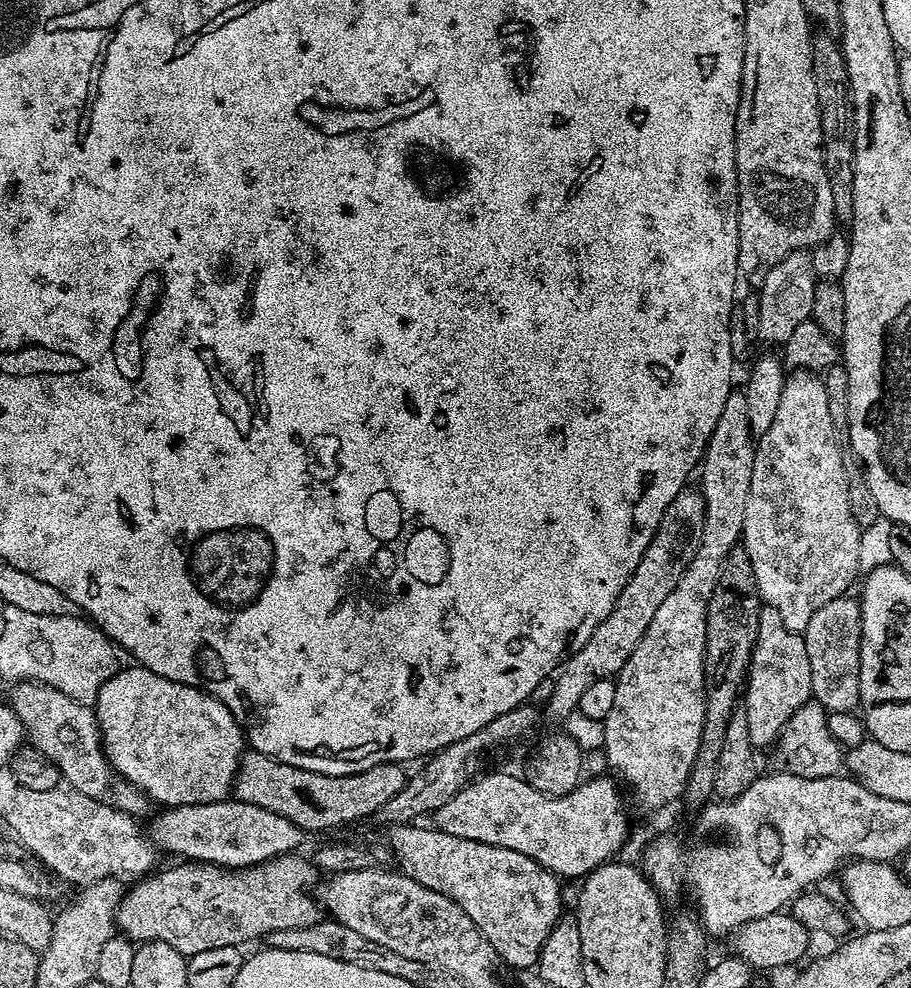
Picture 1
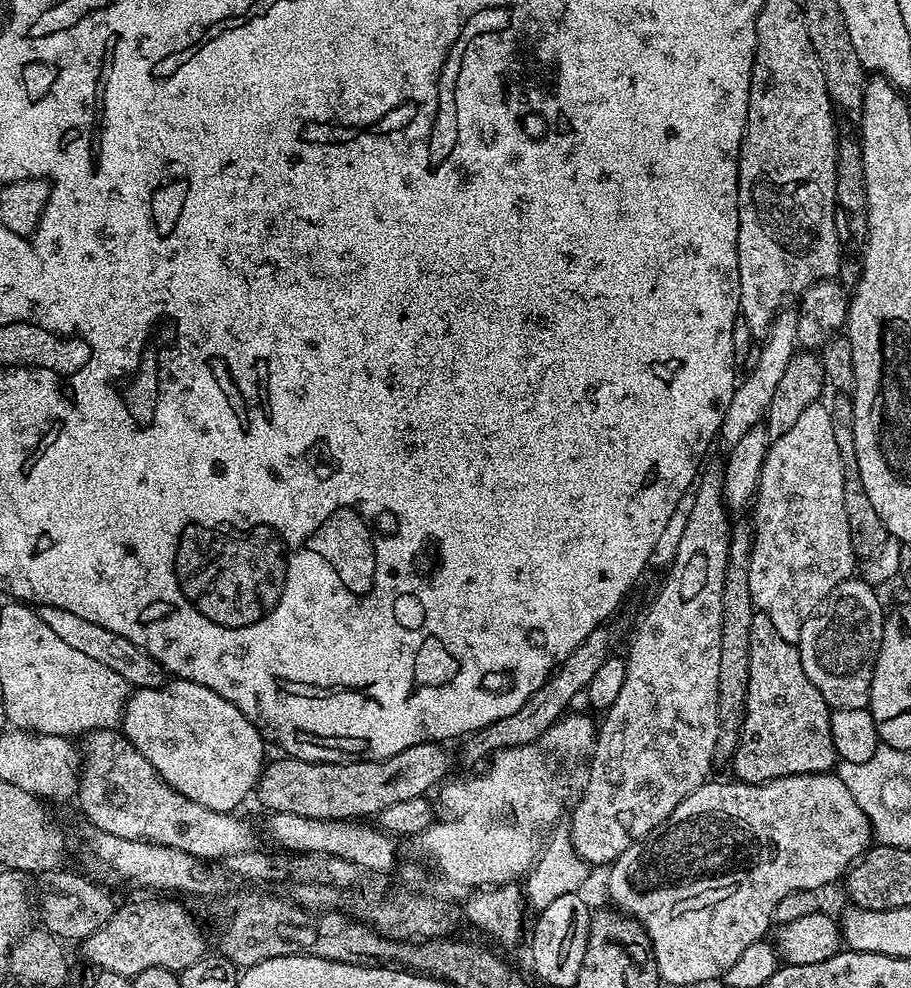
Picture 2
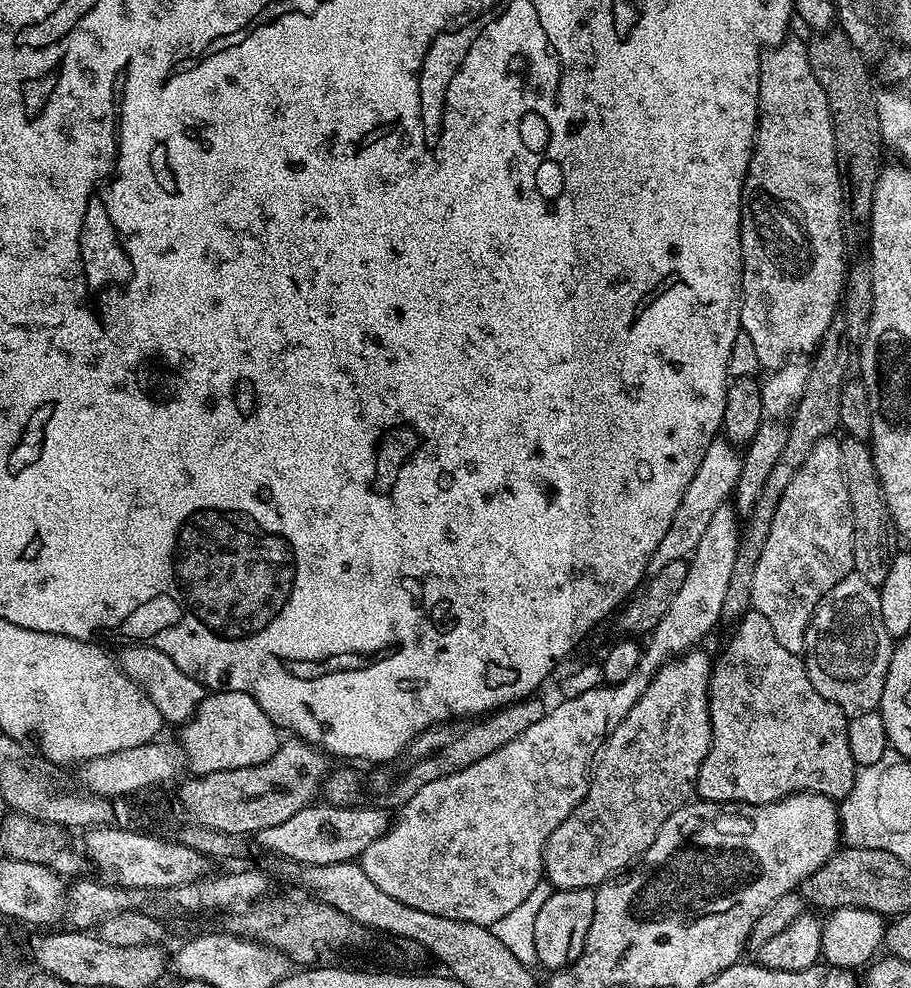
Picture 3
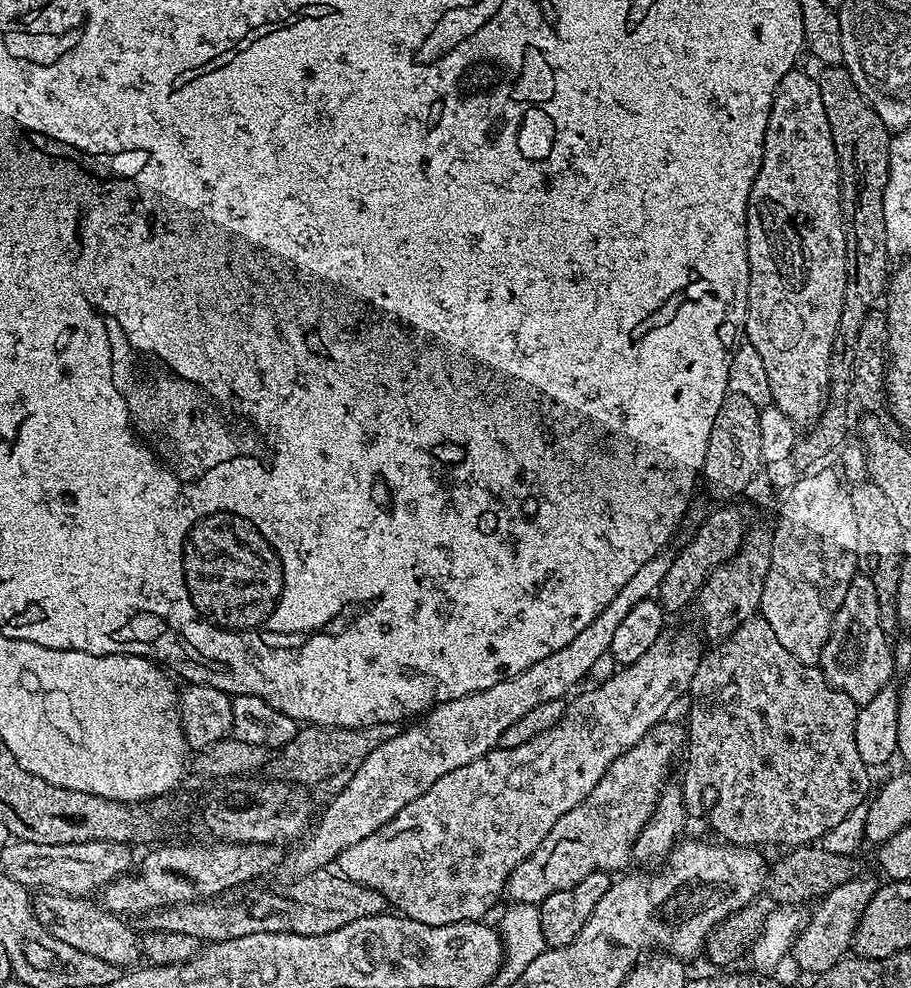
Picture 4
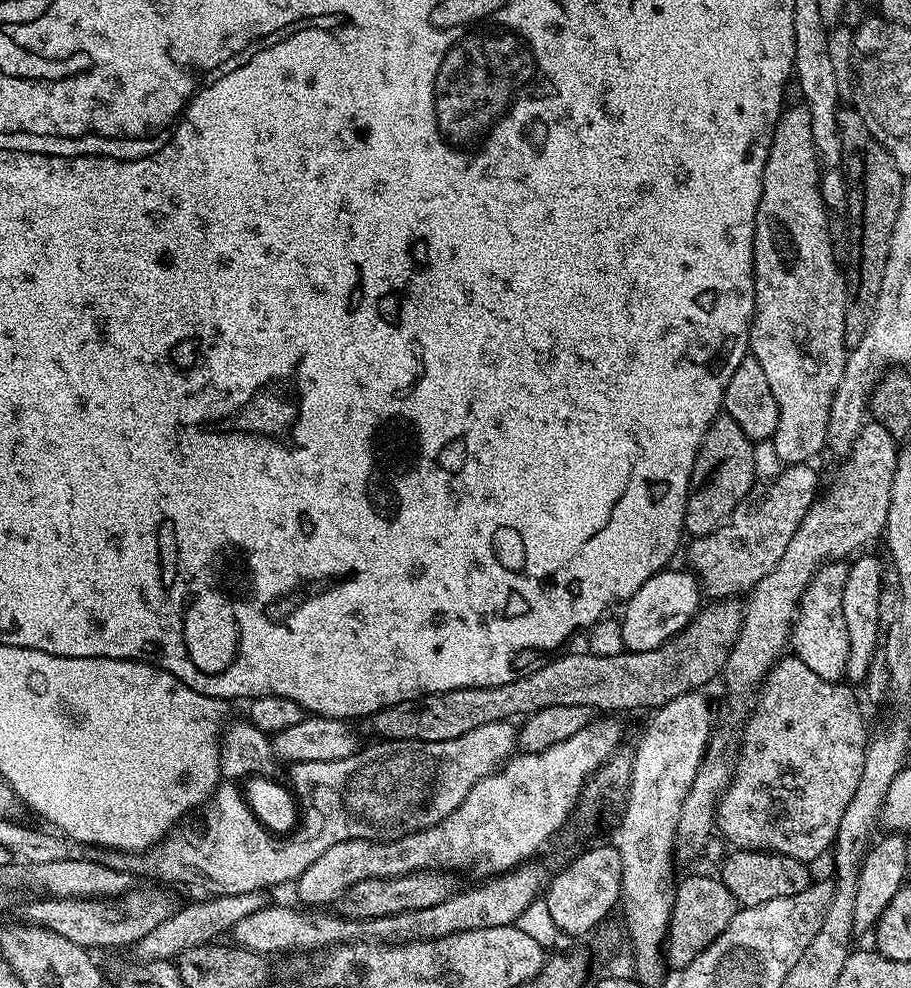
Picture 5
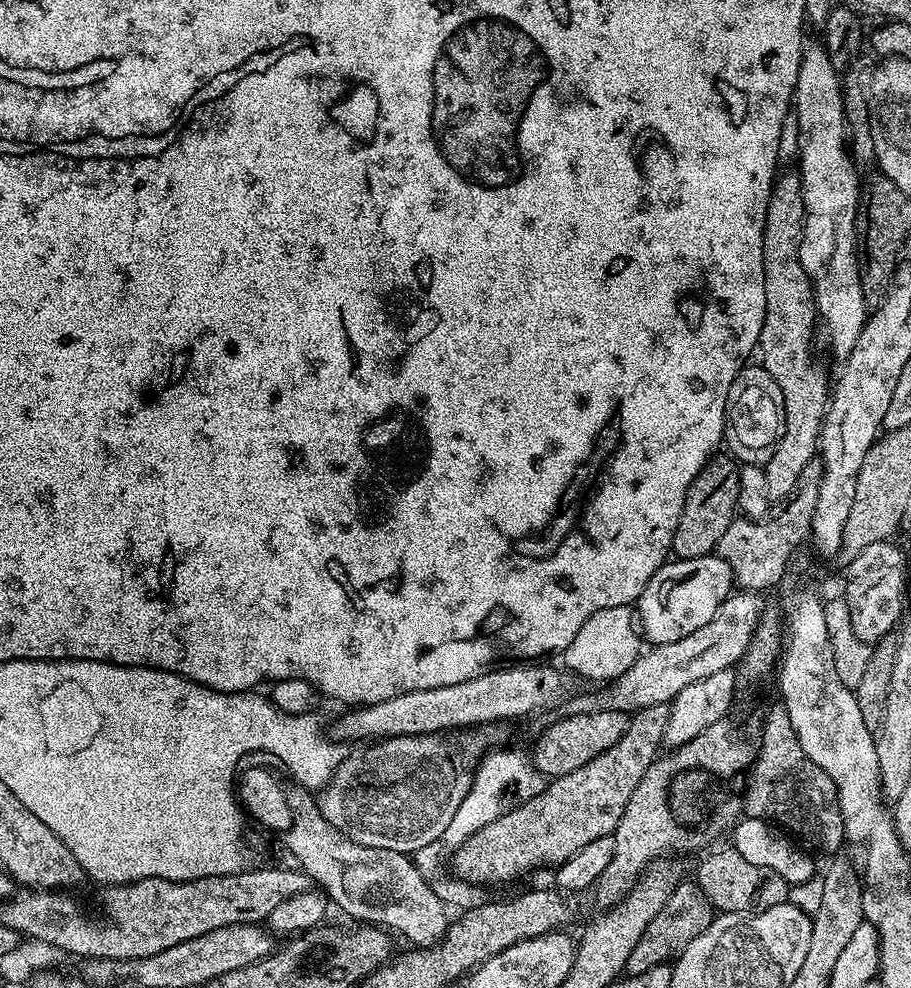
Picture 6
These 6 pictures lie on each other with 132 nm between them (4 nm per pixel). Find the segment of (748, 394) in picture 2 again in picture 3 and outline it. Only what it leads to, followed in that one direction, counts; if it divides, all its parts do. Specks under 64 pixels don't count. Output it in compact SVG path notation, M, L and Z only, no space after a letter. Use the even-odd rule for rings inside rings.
M717 438L710 442L710 446L706 446L702 463L698 466L694 479L690 481L690 486L686 486L686 494L682 494L678 510L674 510L674 522L670 522L670 530L666 530L662 542L658 542L658 550L654 550L650 558L649 573L660 572L662 566L667 566L669 562L688 560L691 557L692 551L702 539L702 533L710 527L718 506L729 503L741 470L742 456L737 445L728 443L727 439Z

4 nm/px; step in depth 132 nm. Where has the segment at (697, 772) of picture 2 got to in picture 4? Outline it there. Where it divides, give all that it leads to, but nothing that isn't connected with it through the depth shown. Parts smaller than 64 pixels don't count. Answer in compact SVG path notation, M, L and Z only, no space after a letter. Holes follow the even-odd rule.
M683 723L655 724L634 746L623 752L602 774L598 786L570 814L562 814L540 845L510 874L506 896L511 903L539 905L558 890L578 886L586 874L619 873L633 863L633 848L639 832L655 810L661 792L669 783L668 767L686 748Z

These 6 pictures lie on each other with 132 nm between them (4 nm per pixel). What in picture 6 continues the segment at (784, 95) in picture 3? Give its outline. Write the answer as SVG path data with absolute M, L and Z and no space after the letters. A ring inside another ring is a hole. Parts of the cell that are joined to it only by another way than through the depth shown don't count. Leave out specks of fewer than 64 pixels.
M795 171L777 175L770 194L770 202L766 210L766 226L764 227L764 273L766 274L766 318L762 322L762 334L760 335L760 343L758 345L758 356L761 356L762 366L770 374L770 378L774 378L774 382L778 382L778 390L782 390L782 402L786 410L786 426L782 438L778 442L778 446L774 450L774 454L770 454L768 463L763 465L766 474L766 490L770 490L770 501L783 501L785 498L791 497L794 490L794 482L798 482L798 478L802 475L802 469L806 467L806 462L817 459L818 445L820 443L820 431L824 425L824 414L828 411L828 401L830 399L830 380L824 377L822 369L816 365L816 360L812 357L812 344L814 348L814 337L818 332L818 317L816 314L816 299L812 293L812 284L808 281L808 275L804 267L800 265L800 239L804 233L804 203L802 202L802 182L799 175Z

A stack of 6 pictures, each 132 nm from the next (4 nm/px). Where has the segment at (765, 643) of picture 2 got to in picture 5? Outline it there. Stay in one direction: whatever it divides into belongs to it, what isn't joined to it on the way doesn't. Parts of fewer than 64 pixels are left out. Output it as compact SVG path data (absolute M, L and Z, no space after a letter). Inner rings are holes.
M785 654L768 672L754 707L742 728L736 771L716 806L715 827L740 850L769 850L802 861L818 858L833 847L842 814L858 790L864 769L864 750L870 732L864 729L864 716L849 685L824 680L795 654Z

